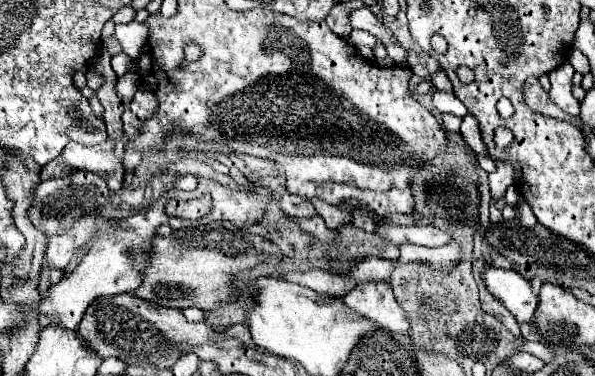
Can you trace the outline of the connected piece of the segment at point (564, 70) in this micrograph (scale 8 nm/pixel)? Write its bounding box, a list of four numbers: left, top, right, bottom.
[549,61,579,115]

